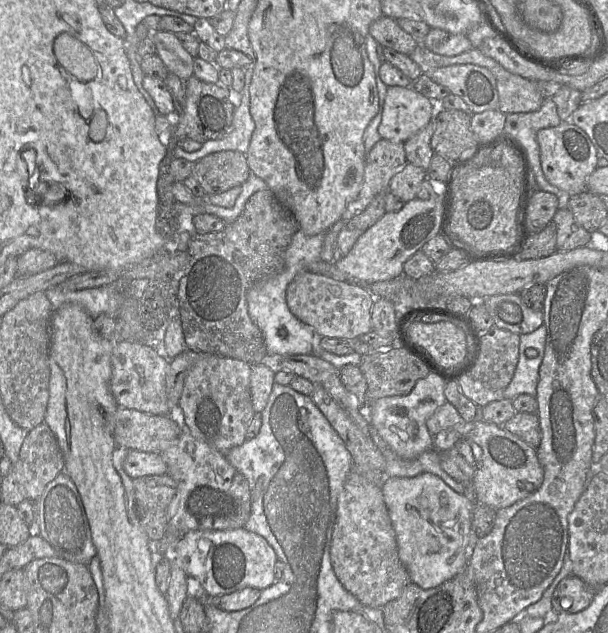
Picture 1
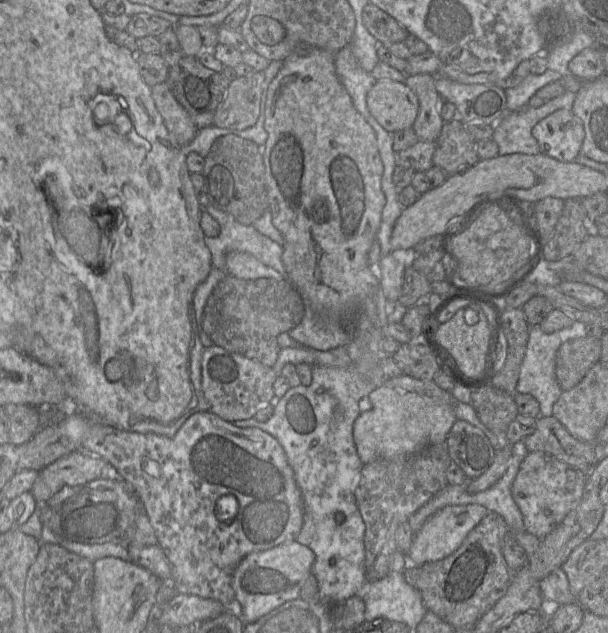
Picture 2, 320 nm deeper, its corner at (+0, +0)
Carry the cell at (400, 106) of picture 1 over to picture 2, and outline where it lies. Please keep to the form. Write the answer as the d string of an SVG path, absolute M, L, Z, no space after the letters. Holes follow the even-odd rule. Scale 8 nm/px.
M376 81L366 102L372 116L390 133L411 128L419 112L418 98L404 82Z

